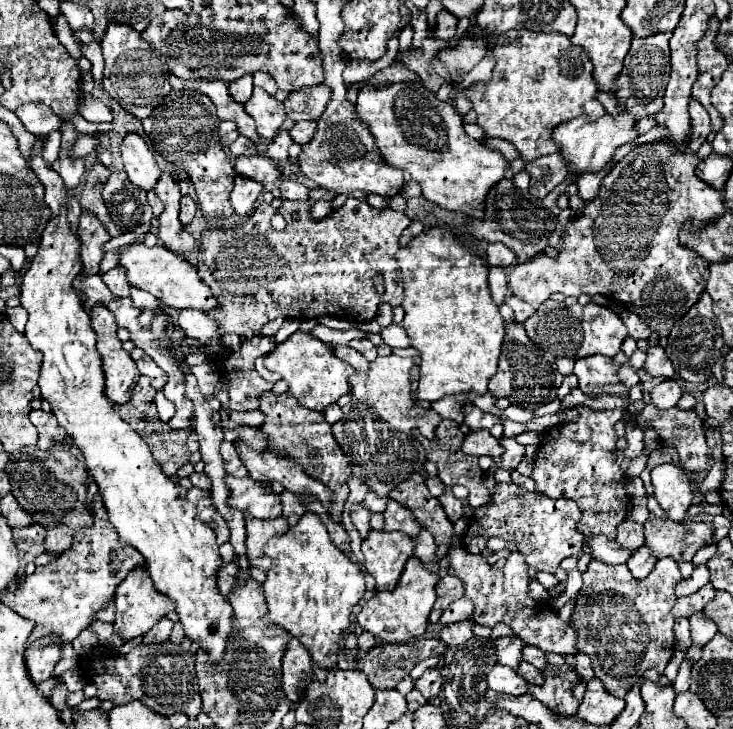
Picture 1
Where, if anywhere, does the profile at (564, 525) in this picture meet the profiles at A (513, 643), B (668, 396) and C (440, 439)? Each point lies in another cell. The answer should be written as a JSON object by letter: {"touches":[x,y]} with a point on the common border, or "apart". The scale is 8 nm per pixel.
{"A":"apart","B":"apart","C":{"touches":[489,502]}}

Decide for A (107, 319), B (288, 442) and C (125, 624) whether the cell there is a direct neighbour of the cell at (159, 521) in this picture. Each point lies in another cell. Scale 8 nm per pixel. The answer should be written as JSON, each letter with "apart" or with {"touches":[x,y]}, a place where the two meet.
{"A":{"touches":[99,357]},"B":"apart","C":{"touches":[158,590]}}

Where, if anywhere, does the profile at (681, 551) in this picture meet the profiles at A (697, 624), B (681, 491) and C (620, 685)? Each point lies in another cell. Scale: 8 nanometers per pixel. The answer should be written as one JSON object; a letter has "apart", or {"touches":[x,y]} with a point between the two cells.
{"A":"apart","B":{"touches":[674,520]},"C":{"touches":[669,557]}}

